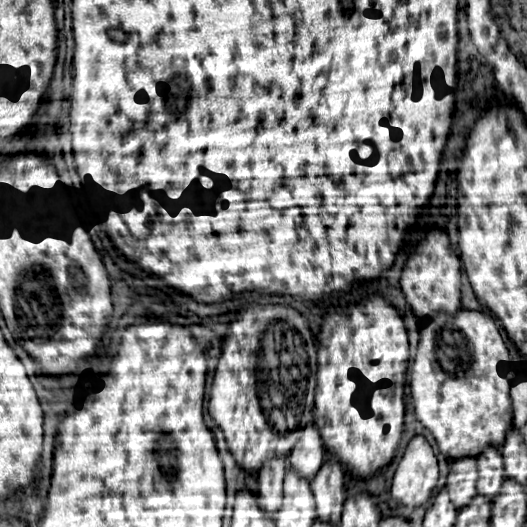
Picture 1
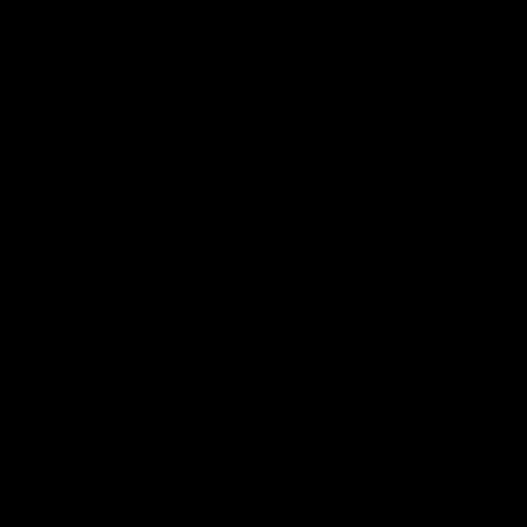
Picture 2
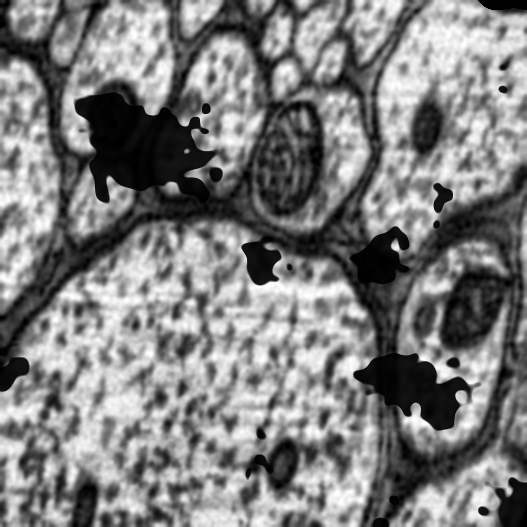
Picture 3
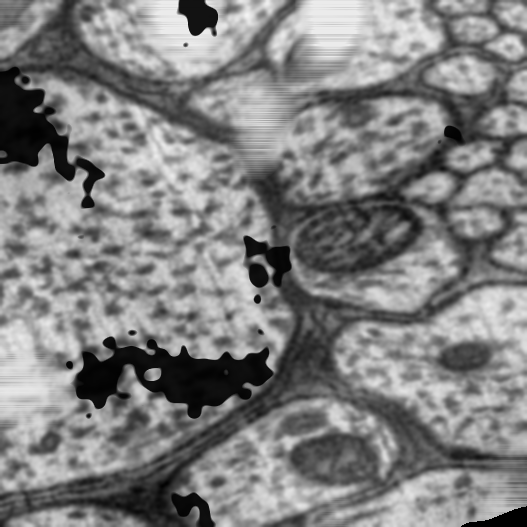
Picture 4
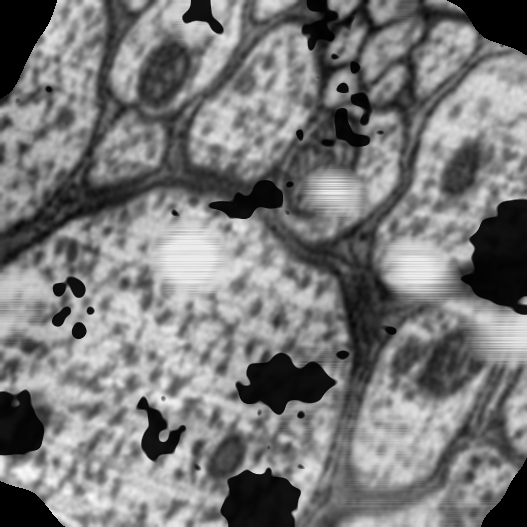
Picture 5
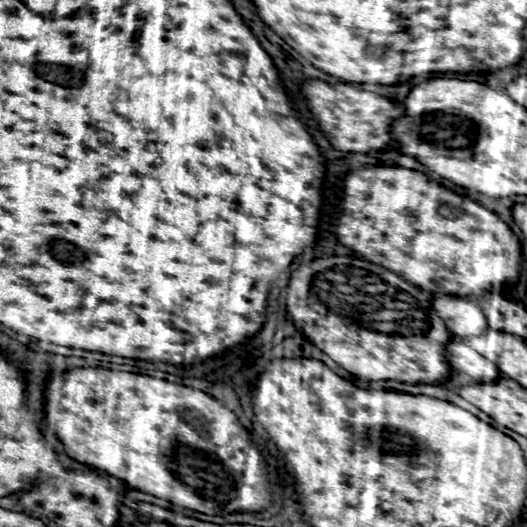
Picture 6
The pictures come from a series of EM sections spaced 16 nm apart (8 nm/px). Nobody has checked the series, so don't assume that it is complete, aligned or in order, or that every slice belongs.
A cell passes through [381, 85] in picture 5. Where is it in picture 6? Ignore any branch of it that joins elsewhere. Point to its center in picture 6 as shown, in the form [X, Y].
[463, 359]

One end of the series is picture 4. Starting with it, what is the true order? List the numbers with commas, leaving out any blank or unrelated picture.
4, 3, 1, 5, 6

